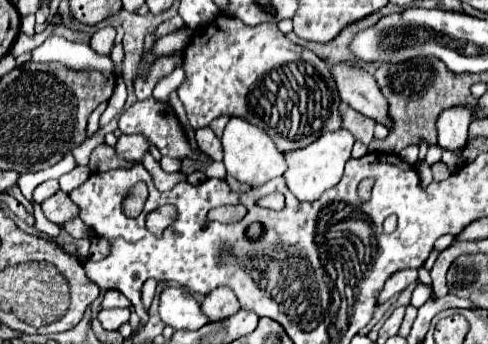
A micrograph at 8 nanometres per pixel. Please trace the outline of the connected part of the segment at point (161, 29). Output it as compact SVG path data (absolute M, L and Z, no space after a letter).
M174 16L174 18L170 18L170 20L166 20L166 22L162 22L162 24L158 26L156 36L160 38L160 36L172 34L172 32L176 32L176 30L180 30L180 28L184 28L184 20L182 20L180 16Z

